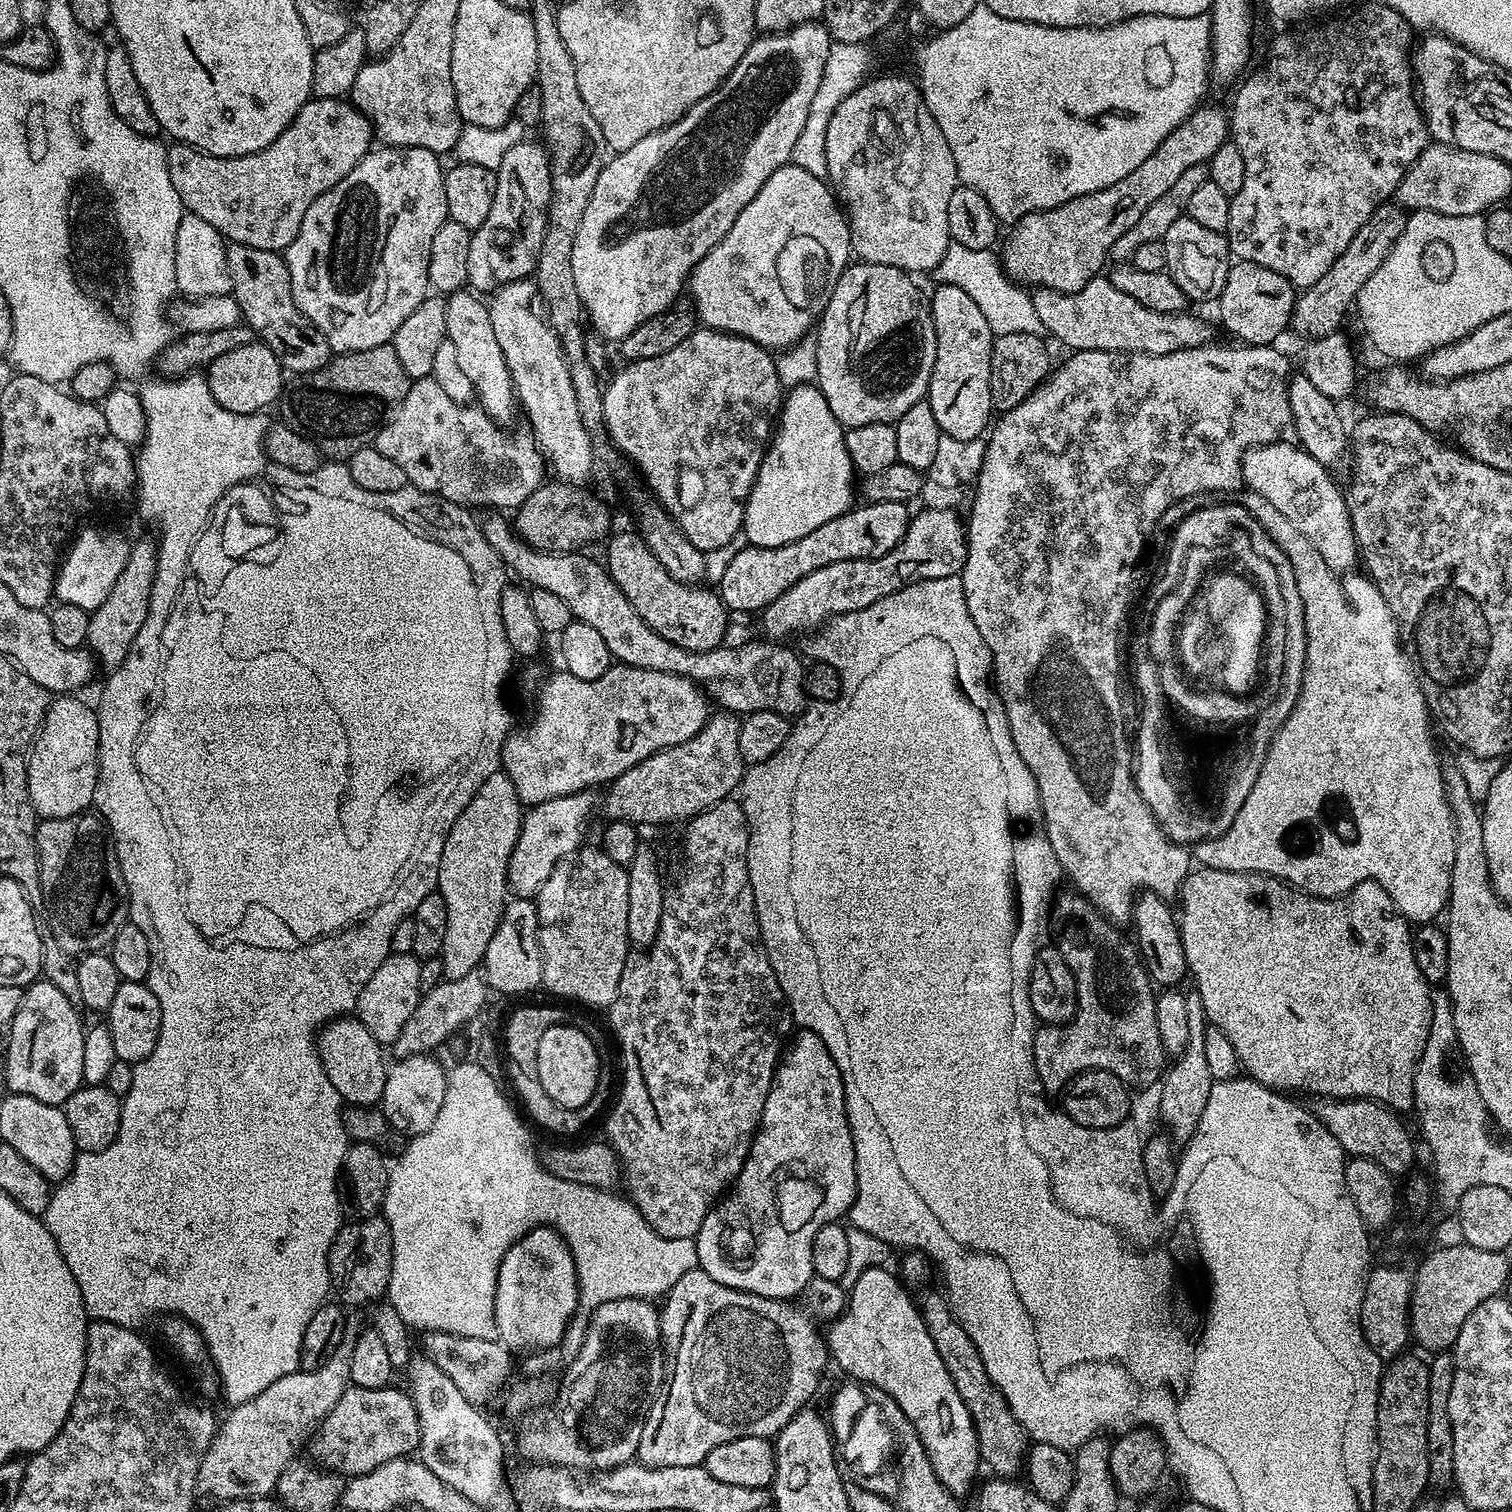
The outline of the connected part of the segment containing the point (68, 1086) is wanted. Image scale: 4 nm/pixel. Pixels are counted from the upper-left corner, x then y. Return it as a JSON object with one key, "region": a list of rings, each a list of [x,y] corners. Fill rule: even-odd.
{"region":[[[43,978],[36,981],[35,984],[28,985],[23,989],[24,997],[20,1003],[18,1014],[14,1014],[8,1032],[8,1053],[4,1056],[4,1080],[8,1083],[7,1091],[17,1096],[29,1096],[30,1098],[38,1098],[38,1102],[46,1102],[47,1104],[54,1104],[62,1106],[71,1098],[78,1089],[84,1084],[84,1075],[82,1074],[82,1042],[84,1041],[84,1033],[86,1031],[86,1024],[80,1021],[77,1005],[70,1002],[70,998],[66,998],[66,994],[62,994],[62,990],[58,990],[58,986],[51,984],[49,980]]]}

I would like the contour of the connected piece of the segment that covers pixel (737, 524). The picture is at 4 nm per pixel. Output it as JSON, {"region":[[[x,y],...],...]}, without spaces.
{"region":[[[697,327],[674,350],[658,358],[634,360],[604,388],[604,431],[613,449],[638,469],[647,487],[672,515],[676,525],[704,553],[726,546],[741,535],[744,504],[782,407],[782,385],[773,353],[744,336]]]}

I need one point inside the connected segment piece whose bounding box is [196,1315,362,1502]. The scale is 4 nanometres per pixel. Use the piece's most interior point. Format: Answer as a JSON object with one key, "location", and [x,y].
{"location":[258,1439]}

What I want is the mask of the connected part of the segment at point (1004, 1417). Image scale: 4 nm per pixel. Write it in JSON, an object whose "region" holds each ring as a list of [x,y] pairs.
{"region":[[[939,1291],[937,1292],[924,1292],[918,1296],[918,1307],[926,1322],[930,1339],[934,1341],[934,1347],[938,1349],[938,1355],[942,1358],[942,1363],[946,1366],[950,1378],[954,1378],[958,1398],[962,1398],[962,1402],[966,1402],[970,1410],[970,1418],[974,1422],[980,1447],[981,1461],[992,1471],[989,1473],[997,1477],[1019,1477],[1019,1472],[1021,1475],[1025,1467],[1026,1453],[1030,1447],[1028,1436],[1014,1418],[1006,1398],[996,1389],[994,1382],[990,1382],[990,1374],[986,1374],[986,1366],[982,1366],[982,1358],[974,1342],[970,1342],[970,1334],[962,1330],[962,1326],[956,1321],[956,1315],[948,1306],[947,1299]]]}

